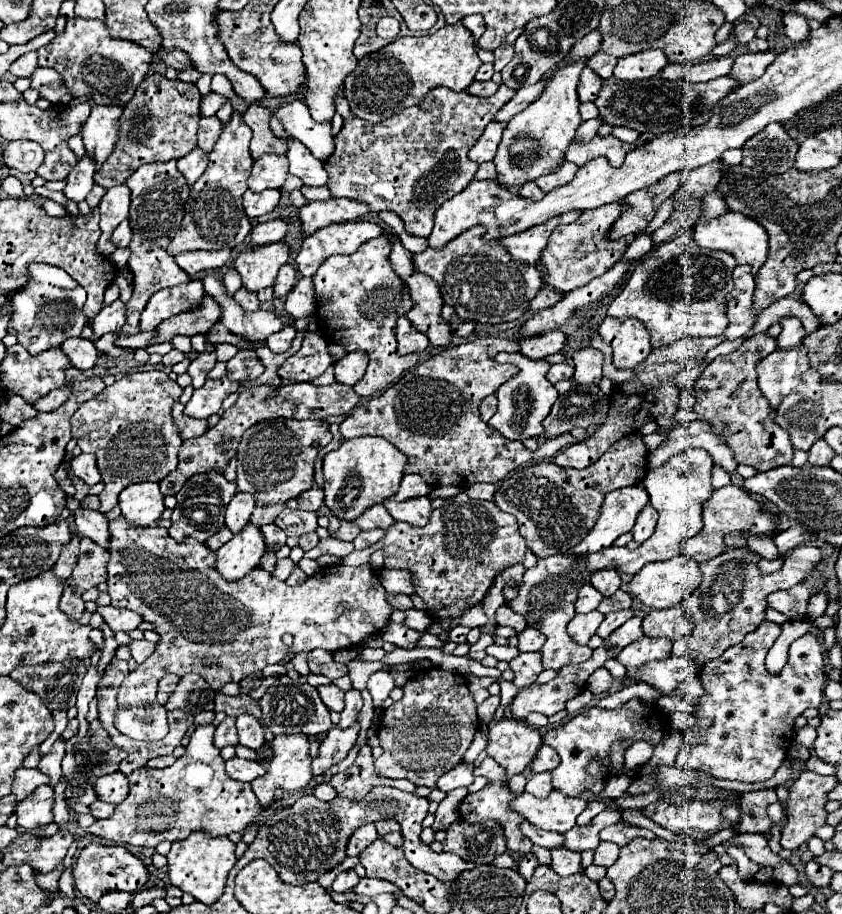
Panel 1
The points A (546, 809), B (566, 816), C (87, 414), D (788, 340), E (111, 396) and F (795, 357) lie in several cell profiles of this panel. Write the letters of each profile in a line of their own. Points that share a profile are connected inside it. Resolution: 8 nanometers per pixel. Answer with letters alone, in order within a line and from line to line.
A B
C E
D
F

